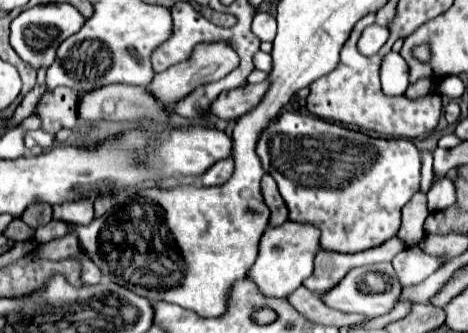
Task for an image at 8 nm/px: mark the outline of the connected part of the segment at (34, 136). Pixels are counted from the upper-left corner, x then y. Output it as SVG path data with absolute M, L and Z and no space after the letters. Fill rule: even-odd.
M44 130L29 131L24 139L25 147L31 149L34 146L42 146L42 148L50 148L52 146L54 136L44 132Z

